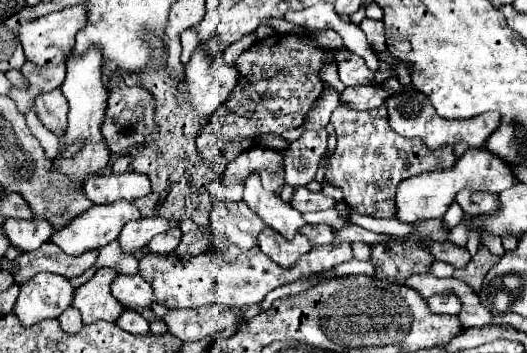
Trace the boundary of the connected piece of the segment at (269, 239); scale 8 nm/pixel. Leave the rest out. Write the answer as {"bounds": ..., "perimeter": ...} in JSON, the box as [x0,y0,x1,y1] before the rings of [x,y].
{"bounds":[259,226,311,268],"perimeter":[[[265,226],[263,232],[259,234],[259,248],[281,268],[291,268],[291,264],[295,264],[299,256],[305,256],[311,250],[311,244],[301,234],[297,234],[293,240],[285,240],[281,234]]]}

